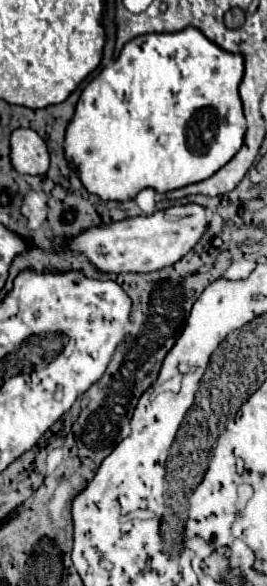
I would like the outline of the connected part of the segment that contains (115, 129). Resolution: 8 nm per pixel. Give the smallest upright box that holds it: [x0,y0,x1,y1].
[64,26,246,200]

